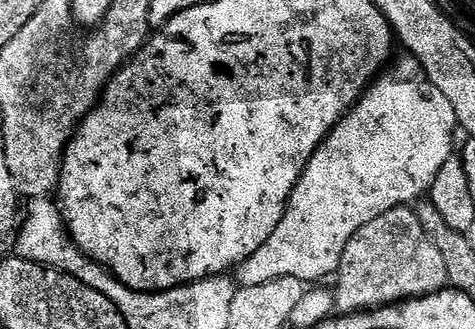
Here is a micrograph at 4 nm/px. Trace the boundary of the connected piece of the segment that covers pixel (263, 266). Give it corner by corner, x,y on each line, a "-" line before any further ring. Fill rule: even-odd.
405,55
405,58
397,66
395,65
386,68
370,84
369,88
362,93
361,98
353,104
353,108
327,134
325,142
318,147
315,155
311,155
311,159
307,163
303,175
297,180
297,185
291,191
289,202
287,203
285,214
279,223
279,227
275,227
275,231
271,231
271,239
267,239
267,243
263,243
263,247
259,247
259,251
255,251
255,255
251,255
242,265
237,266
235,280
238,286
259,287
259,283
271,283
271,279
283,279
284,277
299,279
306,283
324,282
321,281
324,277
332,278
336,274
343,259
343,251
347,251
347,243
351,243
355,231
367,227
367,223
379,219
379,215
387,215
387,211
412,206
428,194
429,188
435,183
435,175
439,175
439,167
443,167
443,163
447,163
447,159
454,156
455,153
455,149
453,149
453,136
459,133
455,107
451,107
451,102
447,99
447,95
443,95
443,91
439,91
439,87
435,87
435,83
431,83
431,79
425,74
423,67
412,55

